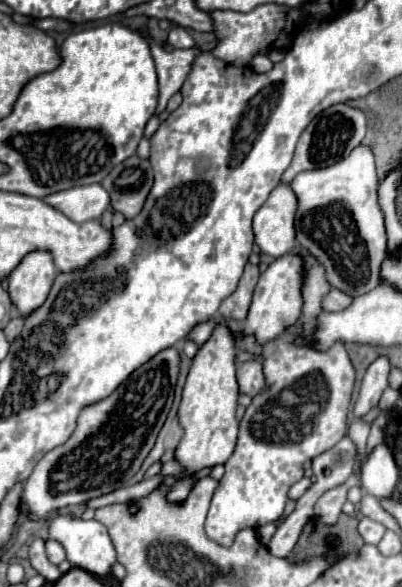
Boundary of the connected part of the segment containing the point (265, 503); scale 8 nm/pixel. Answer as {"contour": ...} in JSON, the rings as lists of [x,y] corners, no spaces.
{"contour":[[[291,335],[277,339],[275,351],[263,361],[263,375],[267,387],[253,397],[251,405],[245,409],[239,421],[239,439],[235,453],[225,463],[225,473],[219,479],[211,507],[205,519],[205,533],[211,541],[229,547],[235,535],[243,527],[261,527],[265,523],[277,521],[283,515],[287,493],[303,477],[303,463],[331,449],[337,441],[345,437],[347,413],[351,405],[351,393],[355,383],[355,367],[345,351],[343,343],[335,343],[329,351],[317,351],[313,347],[297,347]]]}

